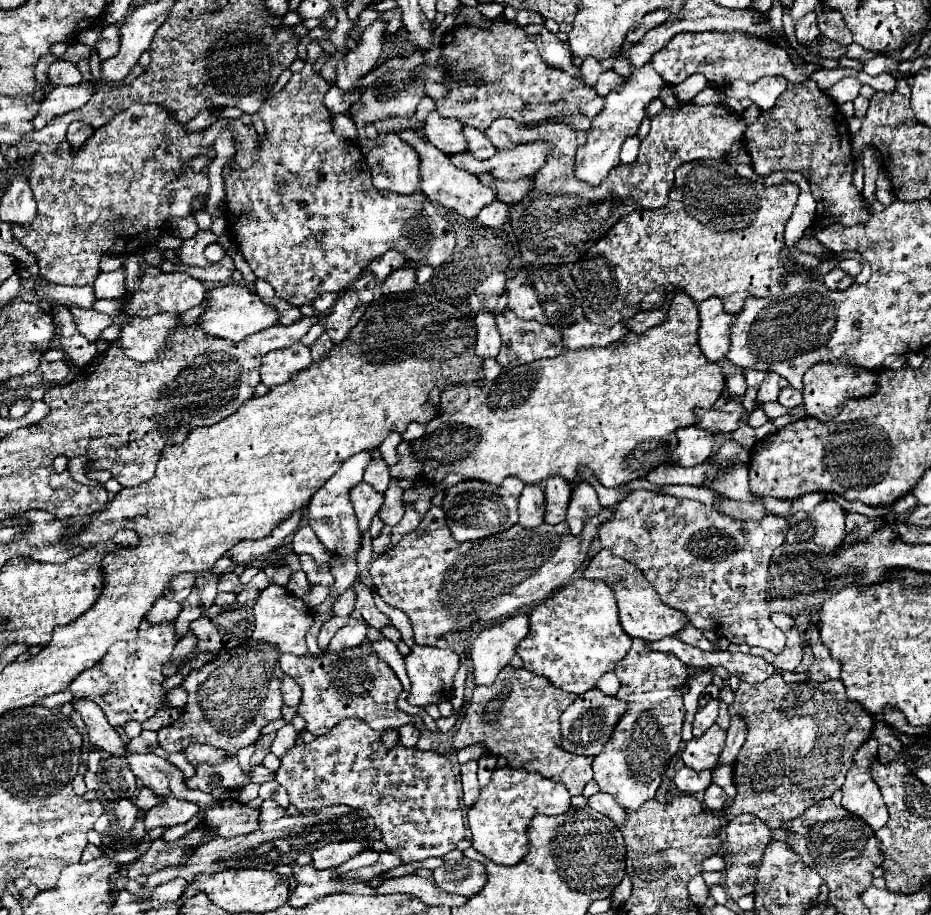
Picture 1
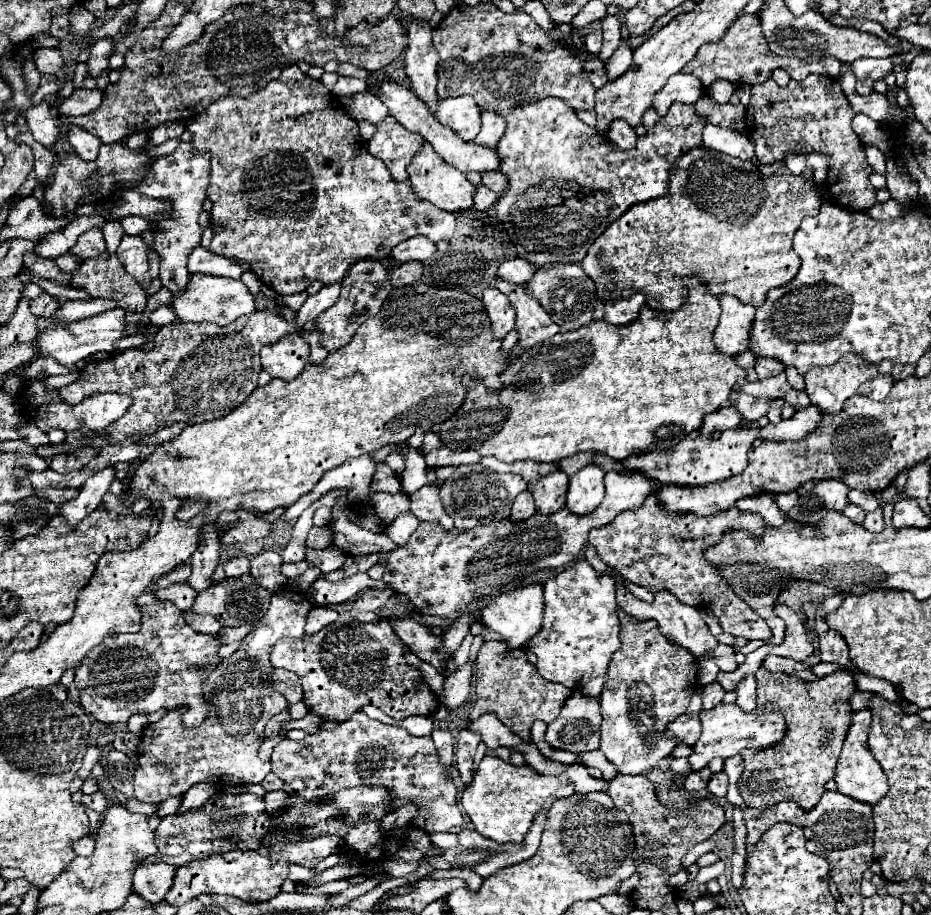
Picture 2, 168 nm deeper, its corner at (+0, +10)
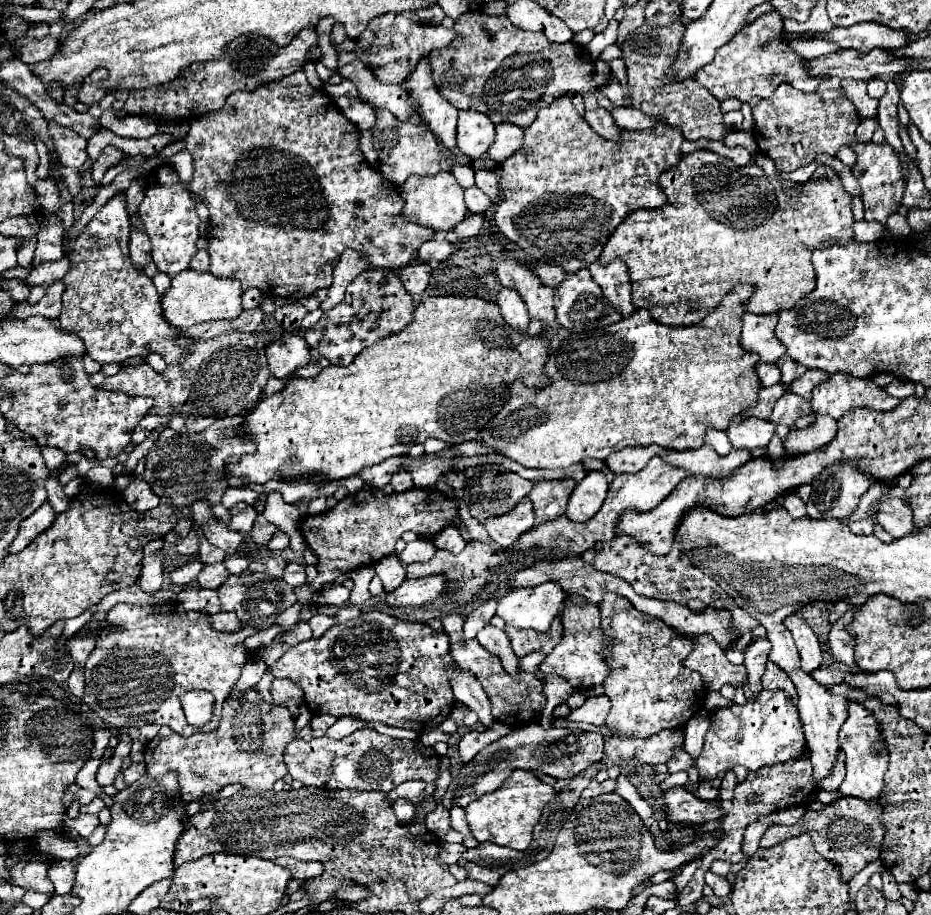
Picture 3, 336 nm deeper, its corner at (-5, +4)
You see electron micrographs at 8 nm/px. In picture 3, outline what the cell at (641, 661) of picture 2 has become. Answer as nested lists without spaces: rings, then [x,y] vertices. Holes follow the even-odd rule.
[[[605,594],[605,598],[599,602],[599,612],[605,638],[611,640],[609,676],[603,682],[605,694],[611,700],[611,712],[605,724],[623,738],[647,738],[667,728],[685,726],[689,718],[693,718],[701,710],[707,694],[701,676],[683,666],[683,660],[693,650],[691,640],[673,634],[673,630],[669,630],[669,626],[665,626],[663,622],[657,622],[657,618],[641,614],[639,610],[633,608],[633,604],[629,604],[627,598],[621,598],[619,594]]]

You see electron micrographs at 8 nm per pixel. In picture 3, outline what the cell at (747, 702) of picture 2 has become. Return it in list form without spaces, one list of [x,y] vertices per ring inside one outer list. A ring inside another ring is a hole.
[[[767,638],[753,640],[749,644],[749,648],[745,650],[745,666],[747,666],[747,672],[749,672],[749,680],[743,686],[743,690],[745,690],[747,698],[753,698],[763,688],[761,686],[761,674],[765,672],[769,650],[771,650],[771,642]]]

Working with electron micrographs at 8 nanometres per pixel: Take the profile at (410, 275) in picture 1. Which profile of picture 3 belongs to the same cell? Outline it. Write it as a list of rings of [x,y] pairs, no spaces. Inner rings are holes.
[[[413,262],[413,264],[403,266],[399,270],[399,276],[401,276],[401,282],[403,282],[405,290],[413,296],[419,296],[429,284],[431,266],[425,264],[425,262]]]

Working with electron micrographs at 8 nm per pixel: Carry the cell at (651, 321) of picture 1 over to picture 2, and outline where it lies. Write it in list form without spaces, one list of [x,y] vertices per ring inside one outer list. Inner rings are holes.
[[[635,294],[628,300],[618,300],[604,304],[604,320],[612,324],[628,324],[640,316],[640,310],[646,306],[645,296]]]

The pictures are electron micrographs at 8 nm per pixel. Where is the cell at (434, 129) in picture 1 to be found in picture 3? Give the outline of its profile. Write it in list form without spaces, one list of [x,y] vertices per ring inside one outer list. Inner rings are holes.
[[[459,110],[459,124],[457,124],[457,150],[477,160],[487,154],[489,146],[495,138],[495,126],[485,114],[475,110]]]

